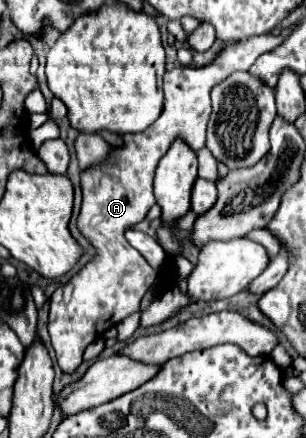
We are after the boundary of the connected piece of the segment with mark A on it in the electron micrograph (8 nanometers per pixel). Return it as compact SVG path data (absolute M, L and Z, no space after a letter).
M284 29L282 35L278 35L278 37L274 37L270 33L254 35L244 41L238 41L238 43L228 43L208 65L176 67L172 71L166 71L164 73L164 111L162 111L160 119L156 119L156 123L152 123L152 127L148 127L148 131L142 131L140 135L124 135L124 147L114 149L116 159L112 159L114 161L112 167L92 167L92 171L82 171L84 201L82 201L82 209L80 209L80 217L78 217L78 227L94 243L94 247L98 249L98 255L82 271L78 271L66 285L58 287L50 297L48 331L52 337L52 347L56 351L58 365L64 373L74 373L80 367L84 349L92 341L102 337L104 331L118 325L128 315L140 311L142 297L156 281L156 271L146 263L146 259L134 247L128 245L128 241L124 239L124 231L130 225L136 225L138 221L142 221L146 217L148 209L156 203L154 193L152 193L152 181L154 181L154 171L158 167L158 161L166 155L166 151L170 149L170 145L176 139L182 139L188 147L192 147L192 151L202 149L204 141L206 141L206 123L208 123L210 111L212 111L212 105L210 105L212 87L222 83L234 71L248 71L248 67L262 53L268 53L274 47L278 47L282 43L284 35L288 35L288 29Z

